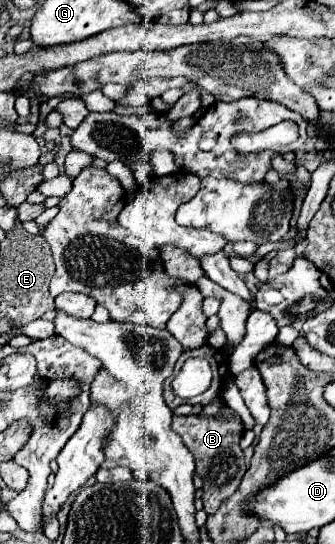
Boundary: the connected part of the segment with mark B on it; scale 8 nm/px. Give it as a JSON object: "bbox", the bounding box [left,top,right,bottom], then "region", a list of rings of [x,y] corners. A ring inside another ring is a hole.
{"bbox":[171,415,247,515],"region":[[[173,415],[171,423],[173,431],[177,431],[183,437],[185,447],[195,457],[195,473],[203,479],[203,509],[207,515],[215,513],[219,505],[231,497],[247,467],[243,461],[243,451],[239,447],[239,439],[243,435],[243,423],[239,419],[225,419],[225,417],[205,417],[205,415]]]}

